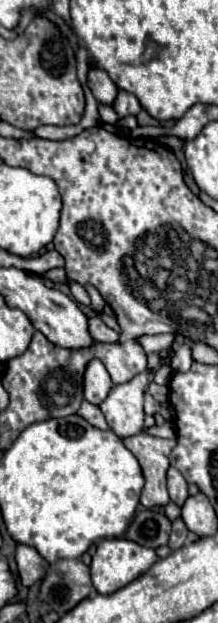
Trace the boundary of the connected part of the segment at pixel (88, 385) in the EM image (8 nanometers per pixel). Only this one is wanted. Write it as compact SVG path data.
M93 358L89 360L85 374L83 374L83 396L91 404L101 404L107 398L107 392L111 390L113 382L109 372L105 370L103 362Z

